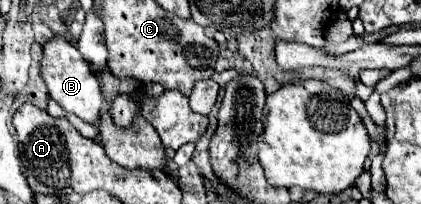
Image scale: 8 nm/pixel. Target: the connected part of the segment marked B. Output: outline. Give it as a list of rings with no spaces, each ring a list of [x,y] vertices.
[[[55,34],[51,40],[43,46],[43,58],[41,58],[41,78],[47,84],[49,96],[69,114],[75,114],[81,120],[89,124],[97,124],[99,112],[103,106],[103,94],[99,88],[99,82],[95,76],[91,76],[87,60],[79,56],[79,50],[69,44],[63,36]]]

